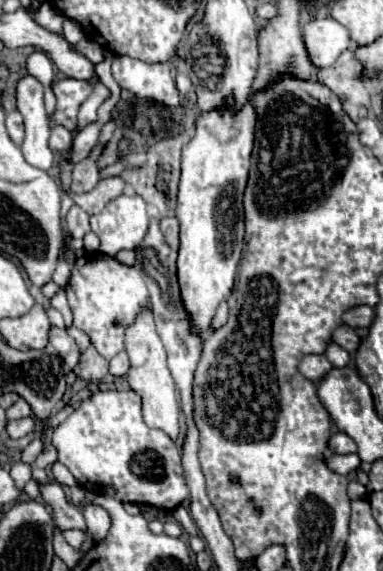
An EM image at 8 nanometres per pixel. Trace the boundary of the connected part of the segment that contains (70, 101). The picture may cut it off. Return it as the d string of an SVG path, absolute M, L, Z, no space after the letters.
M61 79L53 81L51 89L57 97L57 105L53 115L49 115L49 127L65 127L69 131L77 129L77 113L83 101L89 99L89 95L95 89L95 83L91 81L79 81L79 79Z

